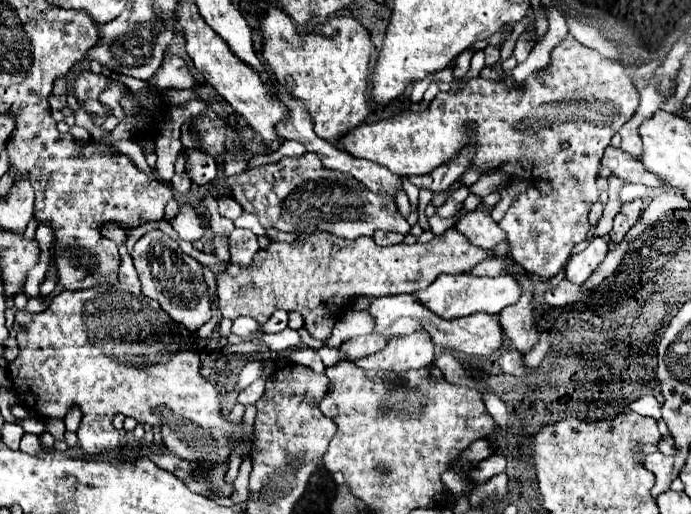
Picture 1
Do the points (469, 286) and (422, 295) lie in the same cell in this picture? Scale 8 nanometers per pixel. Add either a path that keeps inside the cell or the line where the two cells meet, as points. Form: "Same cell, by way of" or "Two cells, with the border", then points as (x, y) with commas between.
Same cell, by way of (446, 286)

